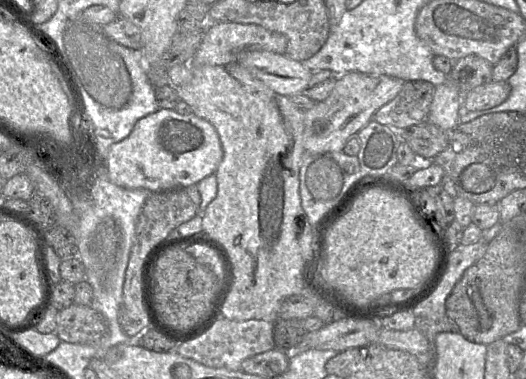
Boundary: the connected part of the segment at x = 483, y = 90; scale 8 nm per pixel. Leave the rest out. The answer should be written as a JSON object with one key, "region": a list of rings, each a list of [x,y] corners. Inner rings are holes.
{"region":[[[507,81],[480,85],[466,94],[461,94],[461,106],[466,111],[487,110],[502,104],[510,95]]]}

